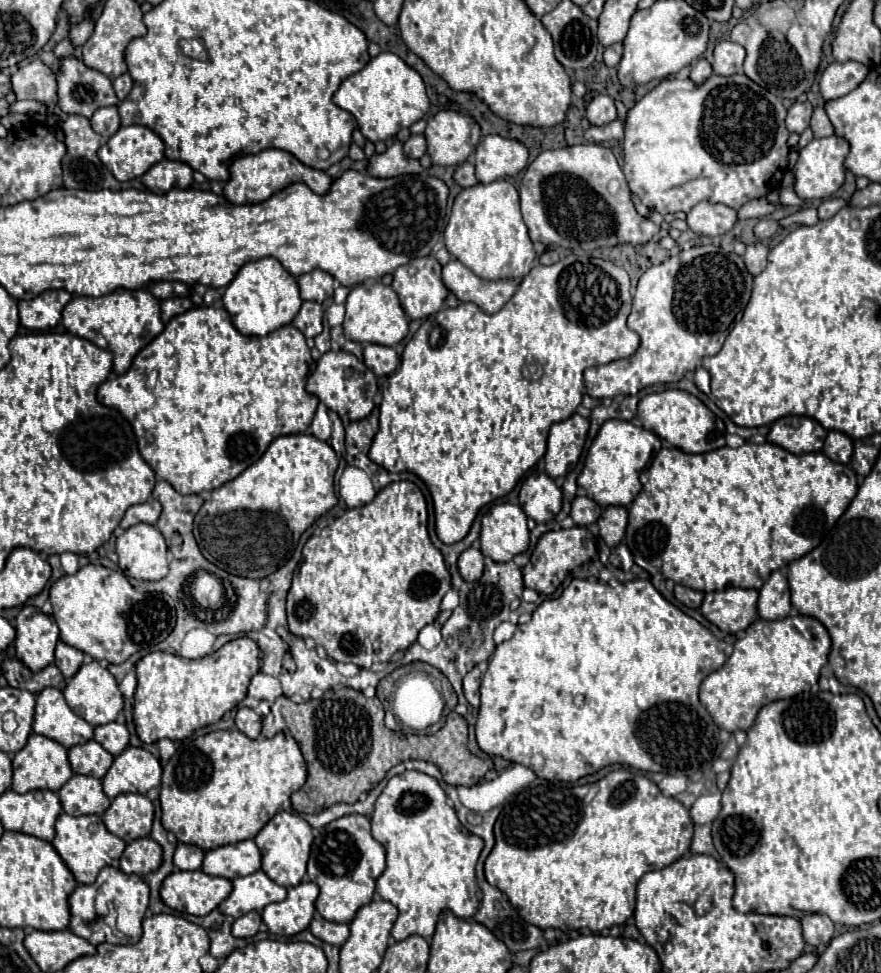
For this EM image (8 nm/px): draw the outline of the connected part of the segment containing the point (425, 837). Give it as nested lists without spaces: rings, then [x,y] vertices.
[[[406,770],[404,774],[394,776],[376,800],[372,814],[372,836],[386,848],[386,870],[376,880],[376,892],[400,910],[392,928],[394,940],[406,940],[412,934],[432,938],[436,918],[442,910],[452,910],[458,918],[472,918],[478,912],[470,894],[470,886],[476,884],[474,868],[484,848],[484,840],[460,824],[454,808],[448,804],[446,792],[436,778],[416,770]]]

